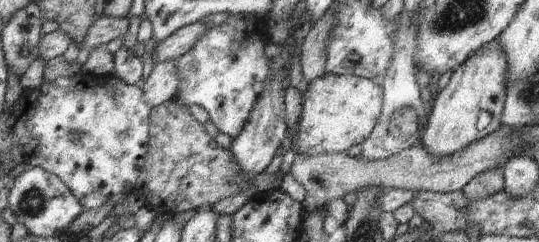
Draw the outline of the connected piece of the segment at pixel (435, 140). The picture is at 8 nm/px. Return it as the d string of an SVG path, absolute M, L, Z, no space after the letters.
M495 39L478 48L454 70L450 82L446 88L440 90L434 100L429 117L422 120L426 128L422 136L422 146L430 156L450 156L503 126L500 118L508 87L506 80L508 69L509 60L502 54L502 48Z

